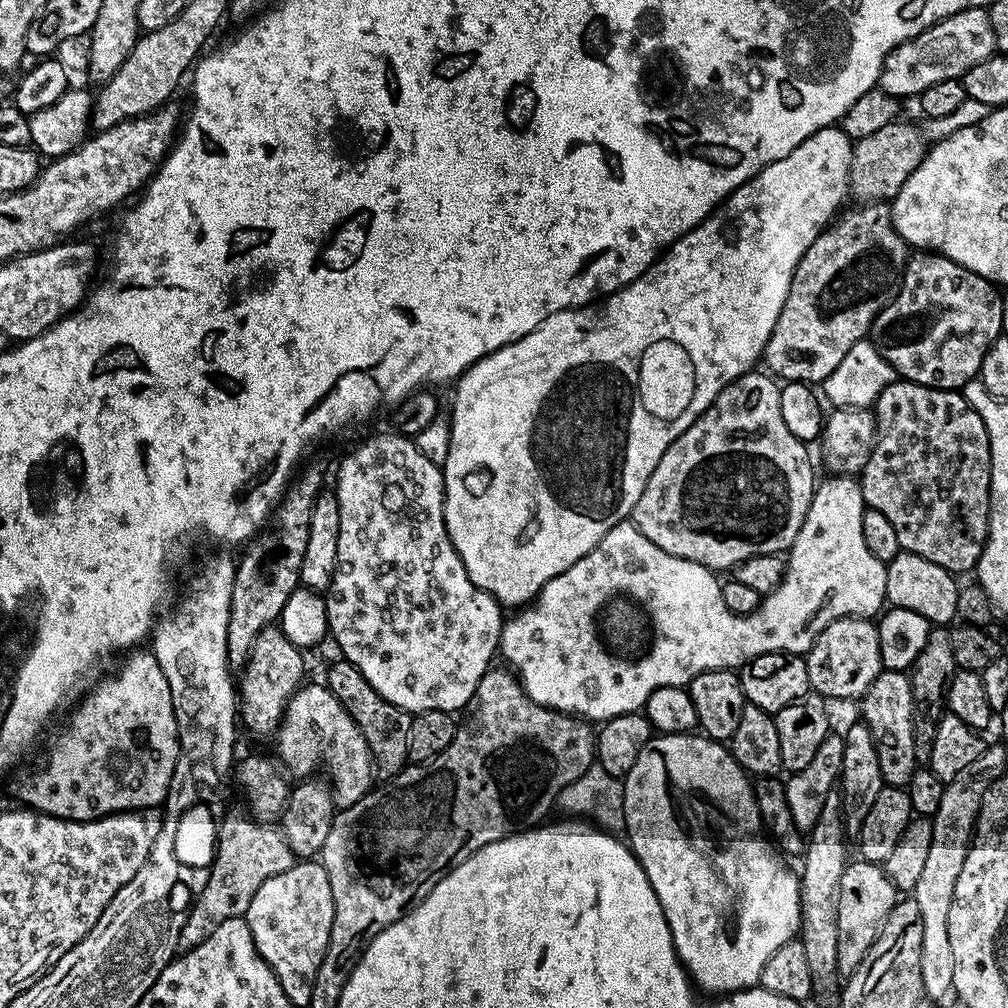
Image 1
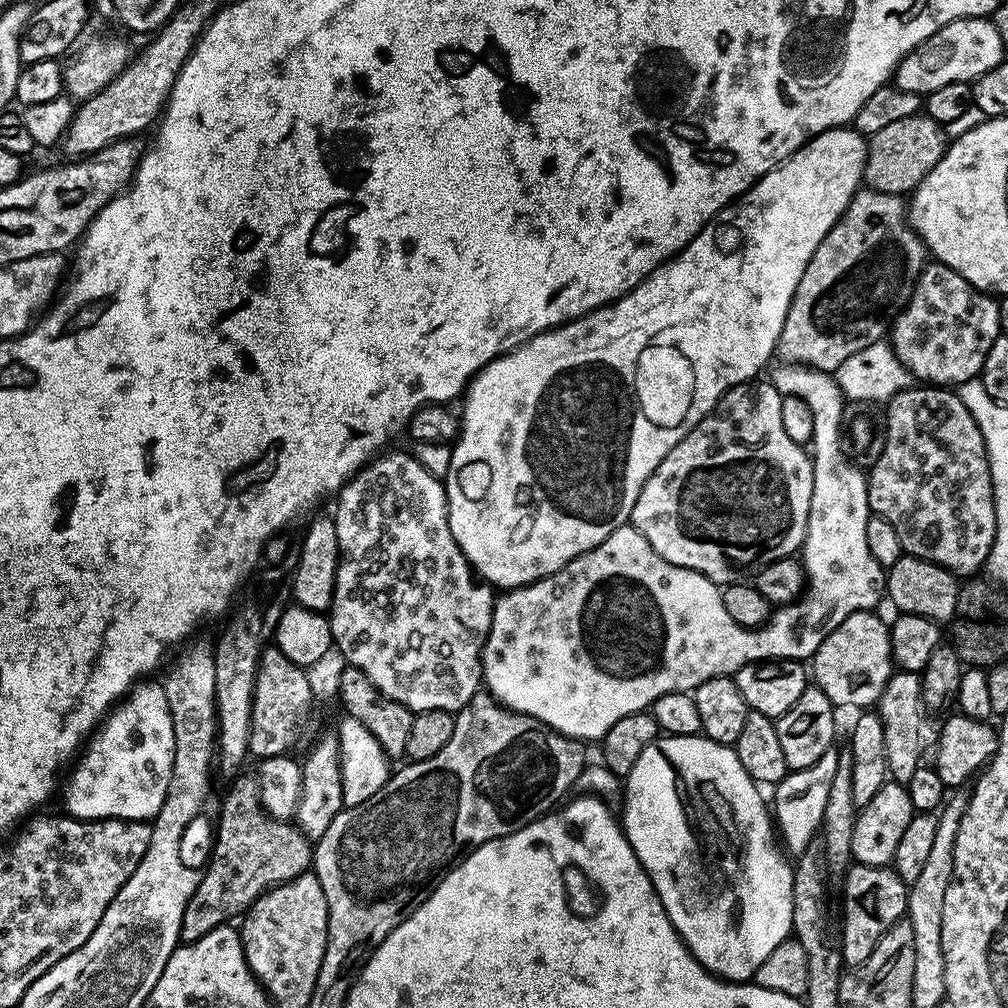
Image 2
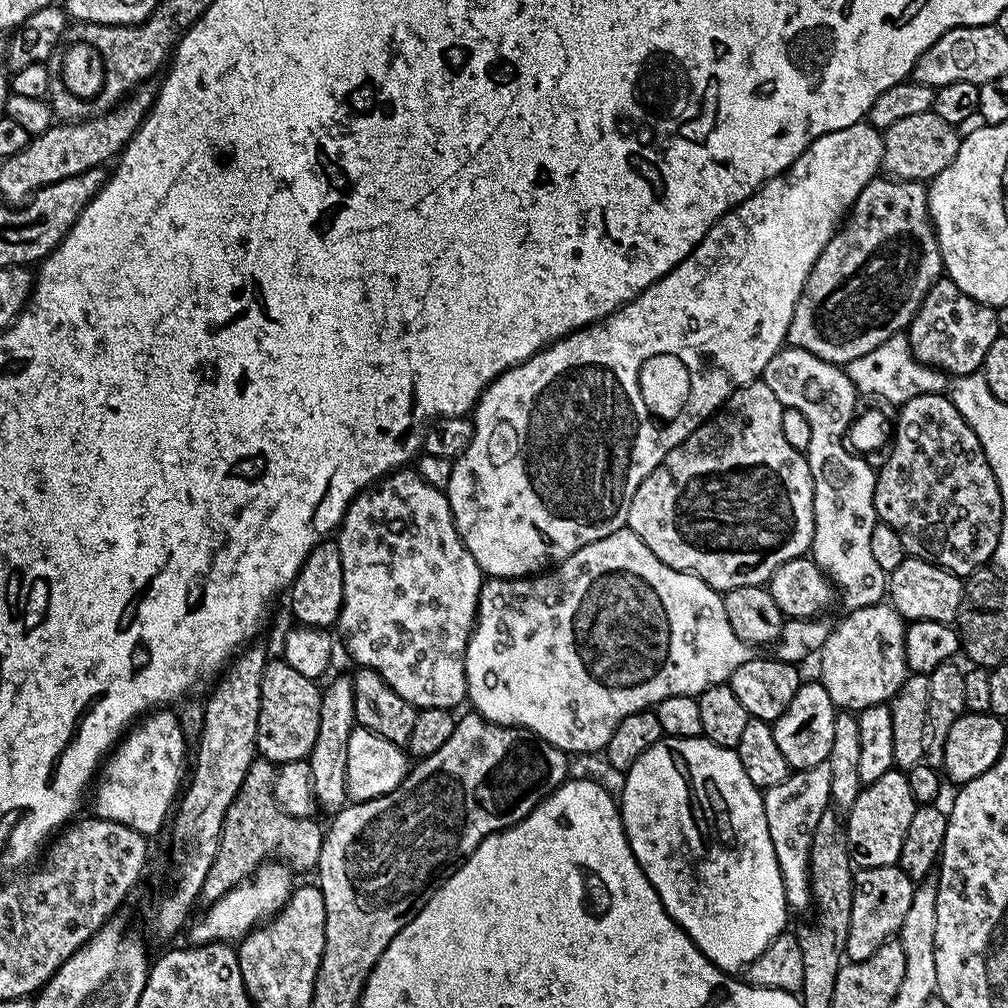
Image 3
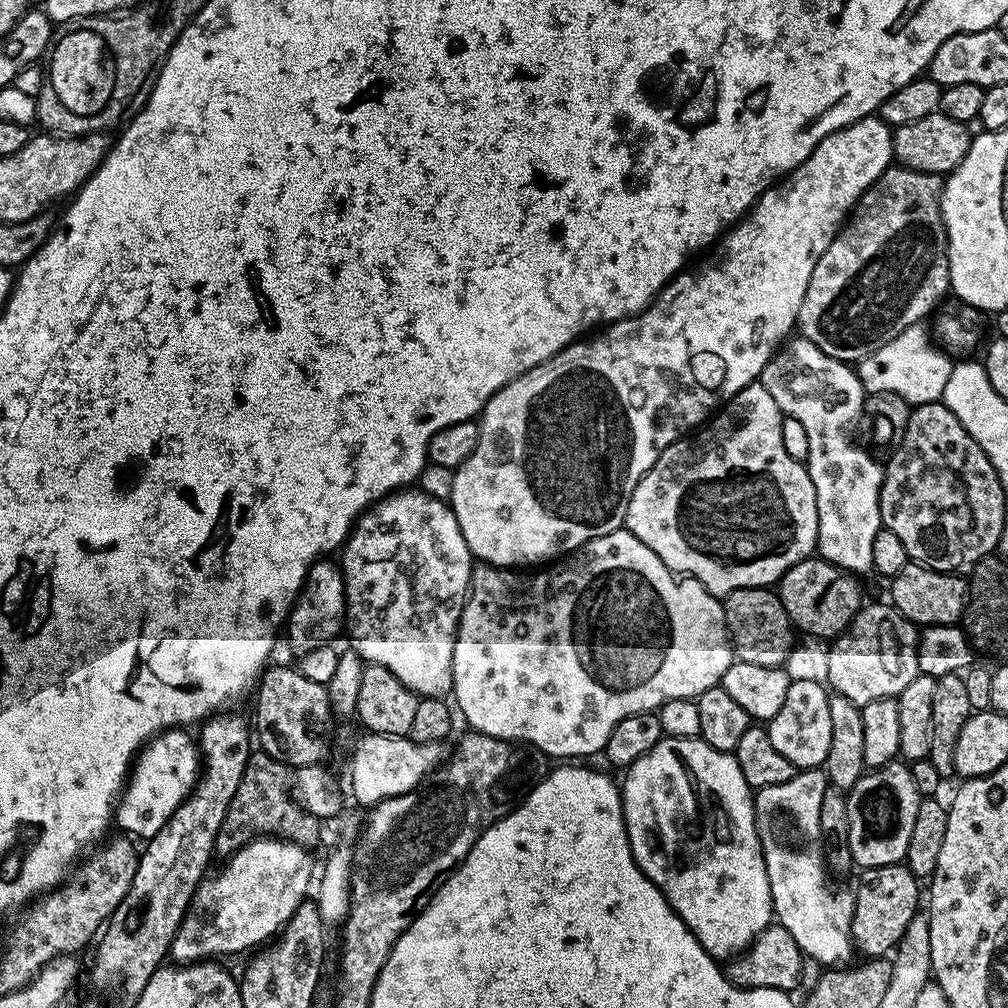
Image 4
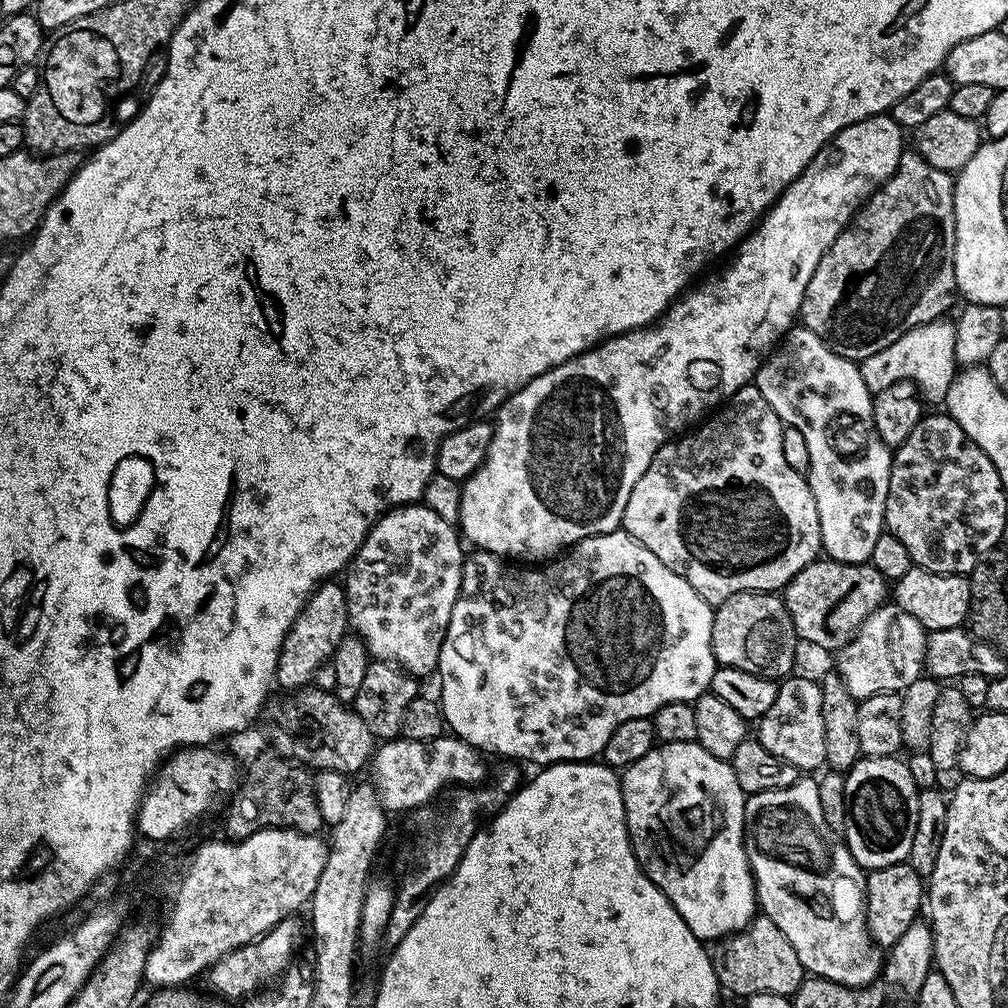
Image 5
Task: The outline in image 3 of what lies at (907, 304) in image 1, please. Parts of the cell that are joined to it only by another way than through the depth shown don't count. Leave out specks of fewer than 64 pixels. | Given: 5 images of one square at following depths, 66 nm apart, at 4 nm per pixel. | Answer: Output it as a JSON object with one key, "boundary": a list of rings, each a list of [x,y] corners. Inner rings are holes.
{"boundary":[[[947,278],[937,280],[926,294],[916,316],[906,329],[908,345],[914,358],[932,368],[939,368],[949,377],[968,376],[980,372],[984,366],[986,350],[1002,335],[1000,317],[991,304],[970,298]]]}

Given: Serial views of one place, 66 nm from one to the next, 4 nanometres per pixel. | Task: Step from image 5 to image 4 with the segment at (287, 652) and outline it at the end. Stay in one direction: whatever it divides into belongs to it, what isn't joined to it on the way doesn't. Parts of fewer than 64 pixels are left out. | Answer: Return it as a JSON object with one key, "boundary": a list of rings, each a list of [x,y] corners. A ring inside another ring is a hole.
{"boundary":[[[321,558],[310,566],[300,593],[288,612],[286,629],[288,628],[288,644],[297,654],[312,652],[318,647],[335,641],[336,635],[346,628],[346,590],[344,589],[344,573],[335,559]]]}

